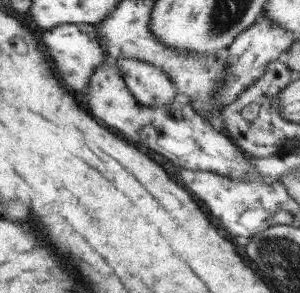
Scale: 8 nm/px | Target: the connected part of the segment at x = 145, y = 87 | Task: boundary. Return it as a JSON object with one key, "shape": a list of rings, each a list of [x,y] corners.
{"shape":[[[118,58],[114,60],[128,92],[140,106],[158,108],[180,99],[176,85],[157,66],[142,60]]]}

